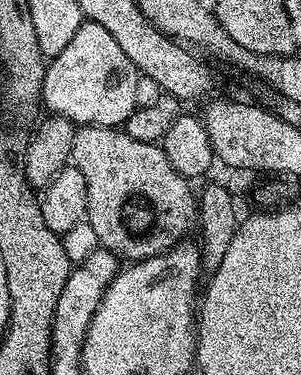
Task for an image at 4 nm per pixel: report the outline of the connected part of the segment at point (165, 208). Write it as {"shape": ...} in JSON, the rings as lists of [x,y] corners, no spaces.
{"shape":[[[82,124],[77,127],[74,136],[74,153],[72,155],[73,165],[80,168],[80,172],[84,172],[84,184],[88,184],[88,200],[86,201],[86,217],[85,221],[90,222],[92,228],[95,229],[99,243],[108,250],[115,252],[117,255],[123,254],[124,257],[130,258],[126,260],[141,260],[143,258],[151,258],[157,254],[162,254],[168,247],[173,246],[176,242],[183,241],[184,236],[190,229],[196,226],[196,194],[190,191],[191,183],[186,177],[172,166],[168,160],[165,150],[161,145],[153,142],[141,142],[132,136],[128,136],[125,129],[115,128],[112,126],[102,126],[99,124]]]}

